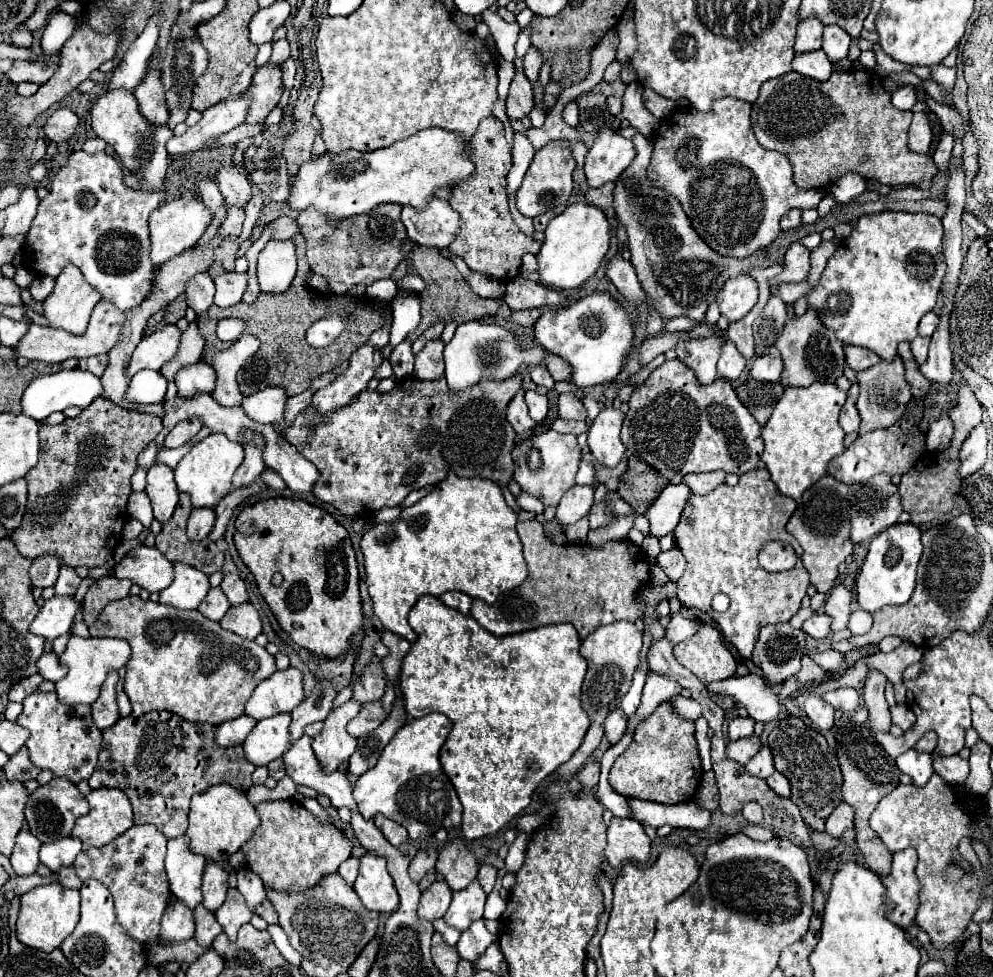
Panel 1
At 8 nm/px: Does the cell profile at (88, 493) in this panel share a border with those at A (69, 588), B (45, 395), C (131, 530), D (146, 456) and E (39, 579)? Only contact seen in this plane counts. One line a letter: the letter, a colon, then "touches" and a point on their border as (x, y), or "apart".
A: touches (68, 566)
B: touches (92, 401)
C: touches (122, 529)
D: touches (140, 452)
E: touches (49, 555)

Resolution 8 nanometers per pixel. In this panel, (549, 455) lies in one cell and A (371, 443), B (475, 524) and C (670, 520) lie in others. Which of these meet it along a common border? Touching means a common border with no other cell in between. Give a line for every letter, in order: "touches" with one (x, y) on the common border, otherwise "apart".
A: touches (512, 460)
B: apart
C: apart

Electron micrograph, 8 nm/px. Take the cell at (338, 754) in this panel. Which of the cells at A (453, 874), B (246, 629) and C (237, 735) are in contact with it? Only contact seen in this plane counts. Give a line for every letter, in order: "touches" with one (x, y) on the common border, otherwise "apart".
A: apart
B: apart
C: apart

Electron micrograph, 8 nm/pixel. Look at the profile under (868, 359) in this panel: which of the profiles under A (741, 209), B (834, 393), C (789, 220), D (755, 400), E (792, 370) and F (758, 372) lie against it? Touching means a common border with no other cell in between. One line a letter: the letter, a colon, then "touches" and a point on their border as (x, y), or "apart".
A: apart
B: apart
C: apart
D: apart
E: touches (844, 355)
F: apart

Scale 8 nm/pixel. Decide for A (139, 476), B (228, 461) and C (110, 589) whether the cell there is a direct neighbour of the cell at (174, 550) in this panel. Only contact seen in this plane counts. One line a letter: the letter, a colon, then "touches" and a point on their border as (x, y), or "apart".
A: apart
B: touches (189, 498)
C: apart

